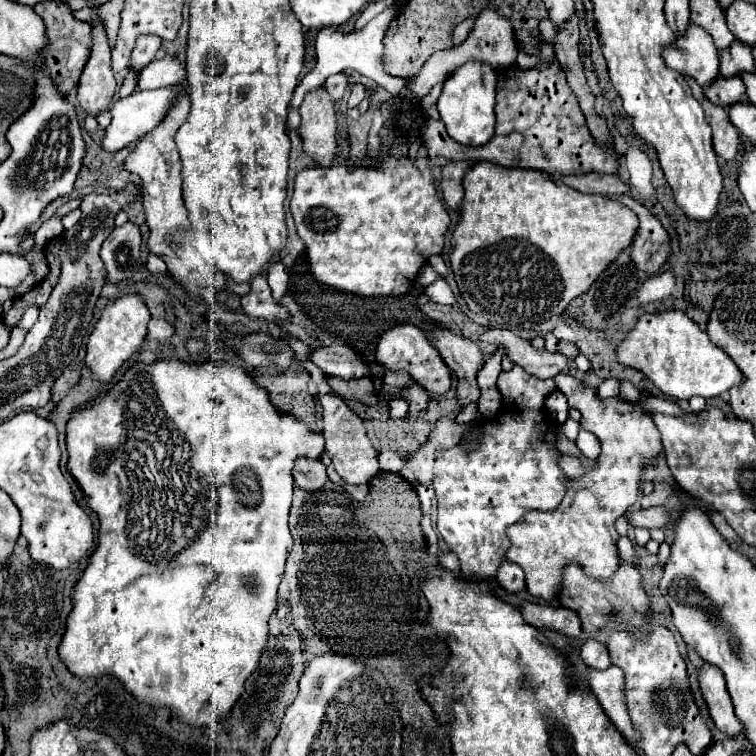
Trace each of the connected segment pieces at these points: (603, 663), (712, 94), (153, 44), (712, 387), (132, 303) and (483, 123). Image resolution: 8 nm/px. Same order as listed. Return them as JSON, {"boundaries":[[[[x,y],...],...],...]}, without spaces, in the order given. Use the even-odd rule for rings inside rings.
{"boundaries":[[[[587,641],[583,647],[581,647],[581,659],[585,661],[587,667],[591,669],[607,669],[611,665],[611,659],[609,659],[609,653],[605,649],[605,645],[597,643],[597,641]]],[[[719,75],[709,87],[705,87],[705,97],[721,107],[731,107],[737,101],[745,99],[745,85],[739,75],[735,77],[723,77]]],[[[139,35],[133,55],[131,55],[131,67],[135,71],[141,71],[147,63],[151,63],[161,49],[161,39],[157,35]]],[[[683,311],[641,315],[635,327],[617,345],[617,361],[625,367],[641,371],[661,393],[675,399],[689,399],[693,395],[705,399],[717,397],[743,379],[731,357],[715,347],[707,333],[701,331]]],[[[129,293],[119,299],[115,299],[111,305],[107,305],[101,313],[101,319],[97,321],[93,333],[89,335],[87,343],[87,365],[93,371],[93,375],[107,383],[113,379],[115,371],[133,357],[135,351],[139,351],[145,335],[147,335],[147,323],[151,319],[151,313],[145,305],[145,299],[139,293]]],[[[467,61],[465,65],[457,67],[443,85],[439,97],[439,113],[441,121],[451,139],[461,145],[485,145],[495,131],[495,87],[497,87],[497,73],[489,63],[481,61]]]]}

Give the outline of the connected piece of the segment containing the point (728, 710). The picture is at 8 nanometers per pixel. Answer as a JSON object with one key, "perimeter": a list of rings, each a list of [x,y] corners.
{"perimeter":[[[707,661],[699,667],[699,689],[701,689],[701,695],[707,703],[709,715],[715,721],[717,729],[727,733],[729,737],[741,735],[741,723],[733,715],[731,697],[727,693],[725,679],[723,679],[719,667],[715,667]]]}

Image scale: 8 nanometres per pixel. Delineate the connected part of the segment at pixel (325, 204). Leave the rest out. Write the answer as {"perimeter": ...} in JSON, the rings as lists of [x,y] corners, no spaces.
{"perimeter":[[[425,145],[419,147],[415,161],[409,157],[397,159],[387,153],[373,167],[349,169],[345,163],[333,163],[331,169],[313,167],[299,171],[291,197],[291,213],[299,237],[305,241],[315,279],[363,297],[405,295],[429,257],[443,251],[443,235],[451,223],[451,217],[437,195]]]}

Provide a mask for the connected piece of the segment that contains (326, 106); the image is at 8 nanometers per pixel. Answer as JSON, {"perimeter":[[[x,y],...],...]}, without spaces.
{"perimeter":[[[317,87],[305,93],[299,113],[301,113],[299,135],[303,139],[303,151],[317,165],[329,167],[337,151],[337,139],[335,139],[337,123],[335,123],[333,99],[325,91],[325,87]]]}

